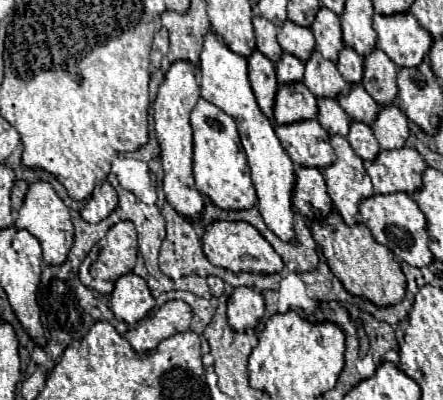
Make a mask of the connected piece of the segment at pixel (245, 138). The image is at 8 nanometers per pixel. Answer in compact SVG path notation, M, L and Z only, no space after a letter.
M207 33L205 45L201 53L201 97L219 109L223 109L227 115L231 115L237 123L243 149L247 153L247 161L251 167L251 179L257 189L259 197L259 213L265 221L265 225L287 243L295 243L295 231L293 231L293 211L291 211L291 197L295 187L295 165L289 159L287 151L281 147L271 121L261 113L255 95L251 91L249 79L247 79L247 59L233 53L223 45L219 35Z

